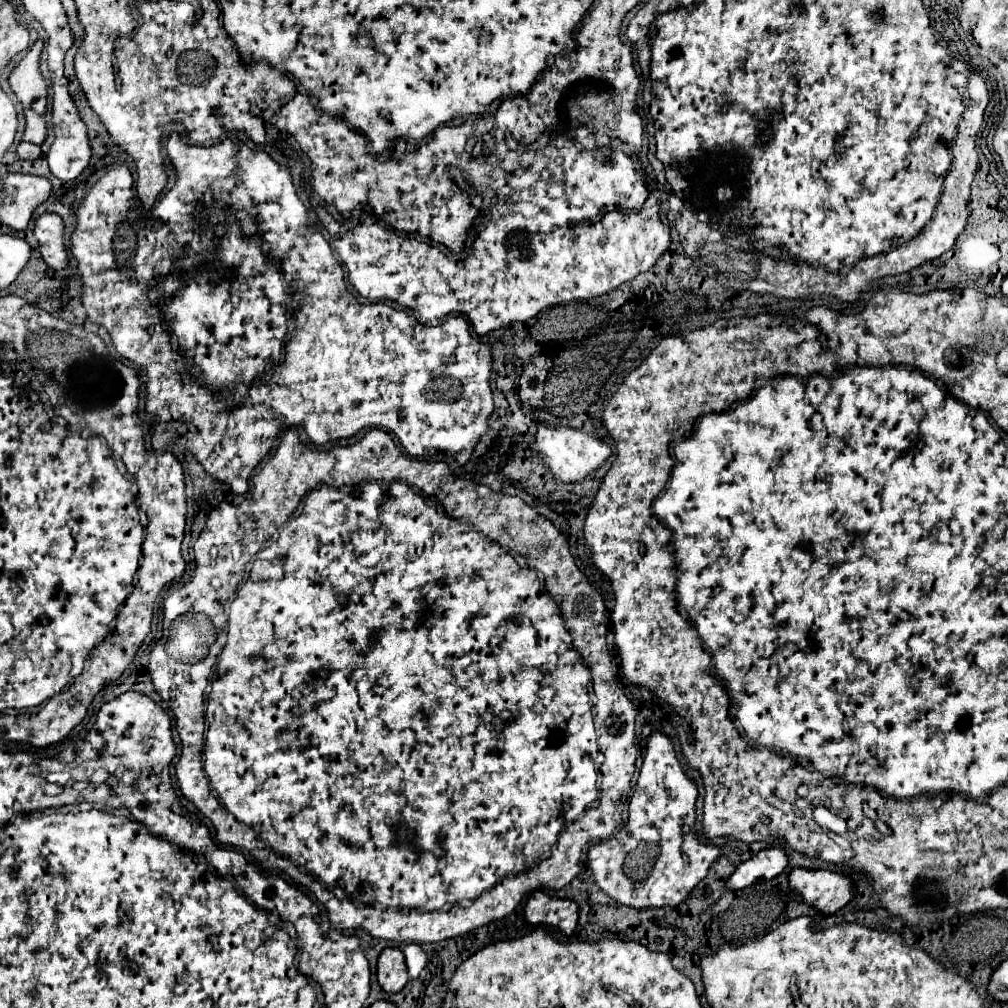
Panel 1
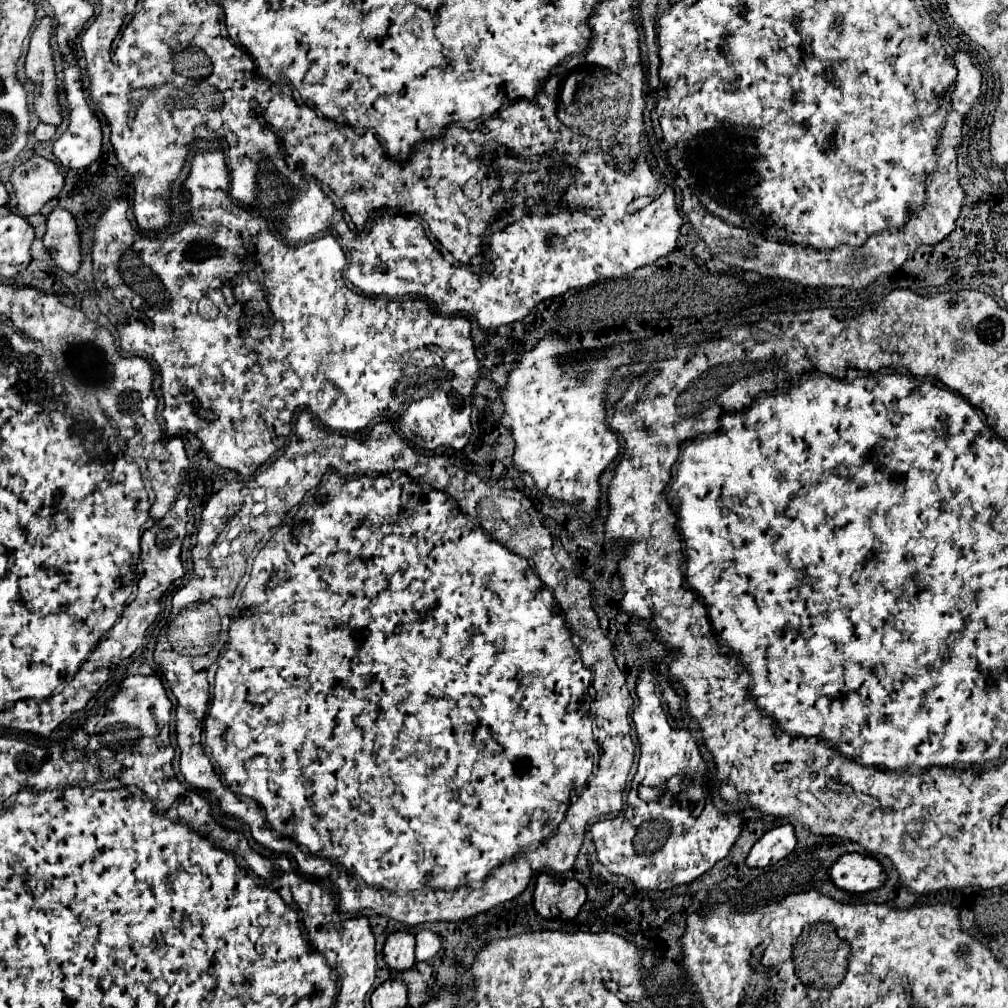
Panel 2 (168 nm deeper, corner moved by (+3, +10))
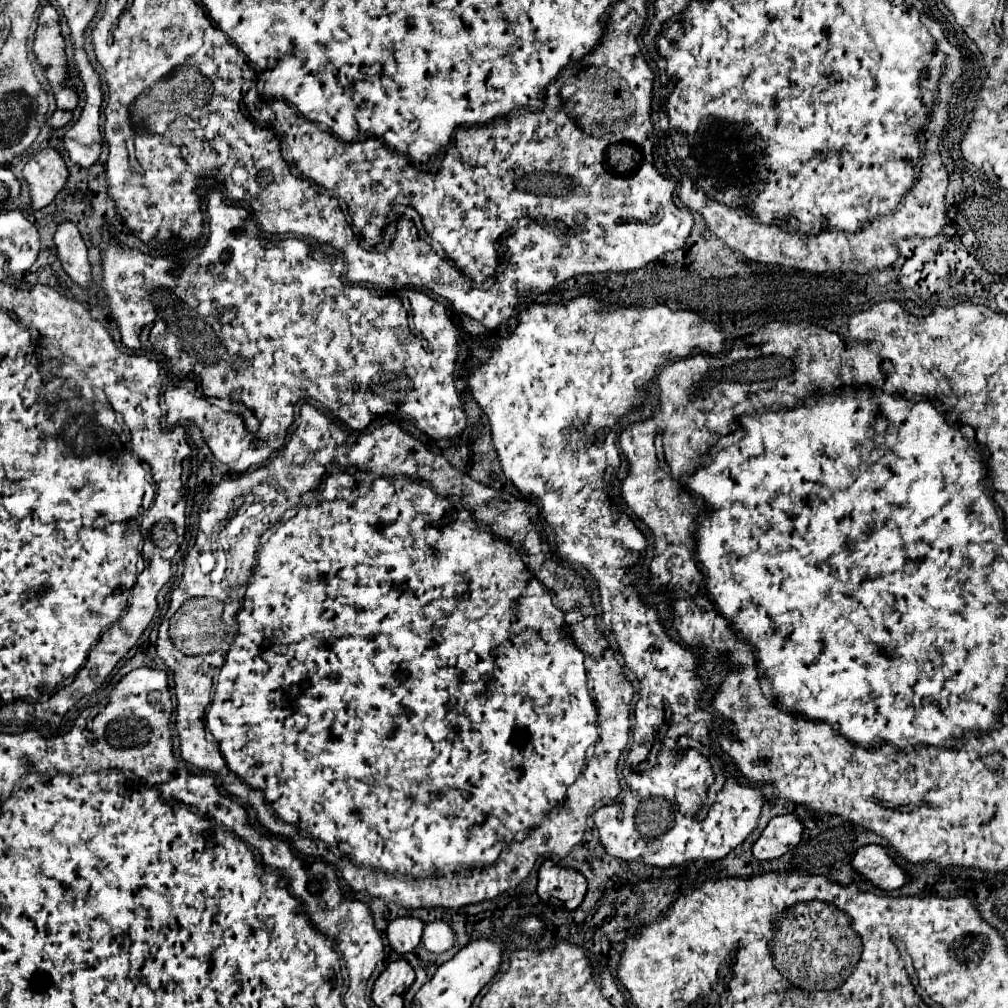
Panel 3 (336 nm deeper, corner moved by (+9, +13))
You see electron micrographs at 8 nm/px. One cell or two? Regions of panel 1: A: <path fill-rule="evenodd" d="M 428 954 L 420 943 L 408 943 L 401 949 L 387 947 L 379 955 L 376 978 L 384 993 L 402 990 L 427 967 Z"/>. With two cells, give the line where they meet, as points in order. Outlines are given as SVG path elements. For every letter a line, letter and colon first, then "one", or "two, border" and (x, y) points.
A: two, border (401, 948), (405, 964), (410, 979)

